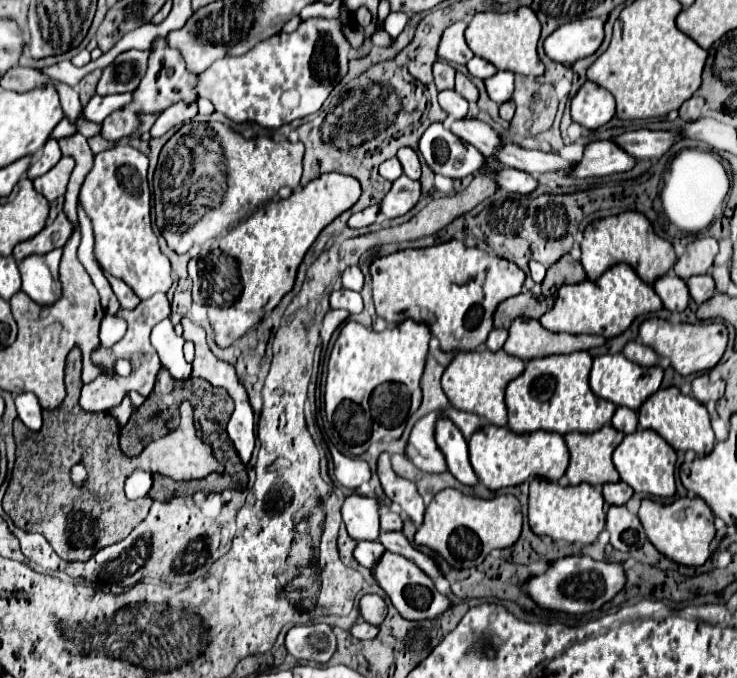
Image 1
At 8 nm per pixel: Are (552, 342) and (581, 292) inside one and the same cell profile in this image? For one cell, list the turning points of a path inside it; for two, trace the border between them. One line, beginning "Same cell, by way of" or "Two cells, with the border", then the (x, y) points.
Two cells, with the border (539, 320), (542, 327), (545, 327), (548, 331), (571, 333), (572, 335), (601, 335), (607, 340)

